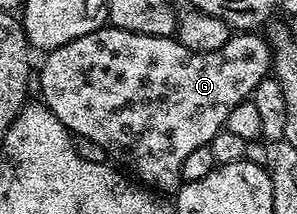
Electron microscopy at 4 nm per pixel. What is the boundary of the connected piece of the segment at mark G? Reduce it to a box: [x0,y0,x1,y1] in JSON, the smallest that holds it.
[43,24,270,186]

